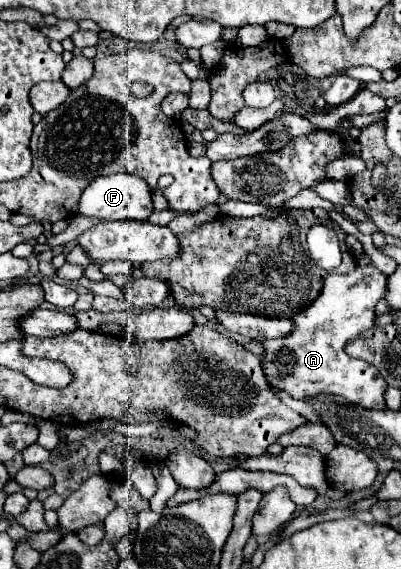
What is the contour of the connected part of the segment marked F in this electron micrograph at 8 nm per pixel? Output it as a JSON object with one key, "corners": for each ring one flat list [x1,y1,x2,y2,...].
{"corners":[[109,174,95,178,79,198,77,214,99,218,99,220,147,220,153,212,151,204,151,190,147,182,133,174]]}

